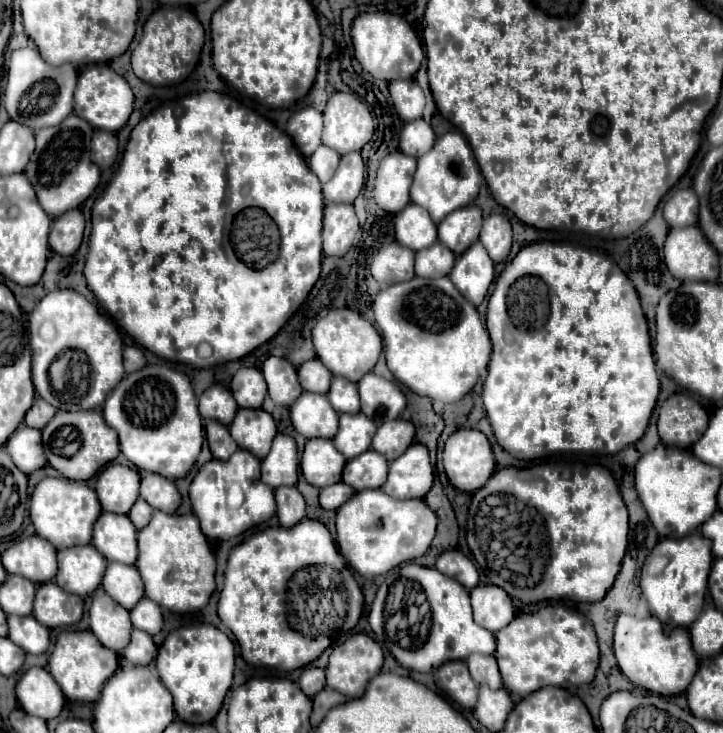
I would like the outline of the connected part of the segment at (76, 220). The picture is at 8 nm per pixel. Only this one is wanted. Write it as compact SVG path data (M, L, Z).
M78 209L66 211L52 223L50 231L50 247L58 255L74 255L82 243L84 235L84 217Z

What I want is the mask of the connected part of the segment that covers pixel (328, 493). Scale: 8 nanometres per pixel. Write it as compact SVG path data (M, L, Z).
M334 483L330 487L320 489L320 505L324 509L338 509L342 503L346 503L354 495L354 489L346 483Z

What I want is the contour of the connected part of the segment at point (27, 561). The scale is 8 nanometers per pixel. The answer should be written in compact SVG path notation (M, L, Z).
M32 535L6 549L2 565L8 573L22 575L34 583L46 583L56 575L56 549L50 541Z

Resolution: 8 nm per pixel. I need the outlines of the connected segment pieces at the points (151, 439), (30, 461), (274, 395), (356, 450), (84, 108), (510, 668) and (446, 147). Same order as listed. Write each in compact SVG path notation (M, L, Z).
M146 365L144 369L126 375L104 403L104 419L116 429L120 451L140 471L154 471L168 479L184 477L196 463L204 433L198 401L190 379L164 365Z
M20 425L14 435L6 441L6 451L14 459L14 465L30 475L36 469L42 469L46 465L46 457L42 451L42 435L38 429Z
M268 357L262 365L262 373L268 383L268 395L276 405L290 407L304 391L298 383L296 367L286 359Z
M340 415L340 429L334 437L334 445L346 459L354 459L362 455L362 451L370 449L372 437L374 437L376 425L372 419L366 419L366 415Z
M108 63L90 65L84 71L80 71L78 87L74 91L74 113L78 117L86 119L96 129L116 133L126 125L132 109L134 109L134 93L130 85Z
M548 604L536 613L520 613L506 625L502 631L496 633L496 661L502 673L504 687L520 697L526 697L542 687L548 685L565 687L567 684L580 686L582 683L592 683L594 673L598 669L598 643L592 623L584 615L574 609L560 604Z
M446 133L440 139L436 139L434 147L426 155L418 157L418 169L414 173L414 183L410 187L410 199L420 207L426 207L434 223L440 223L450 211L466 207L476 199L480 191L480 181L482 177L478 163L464 135Z

